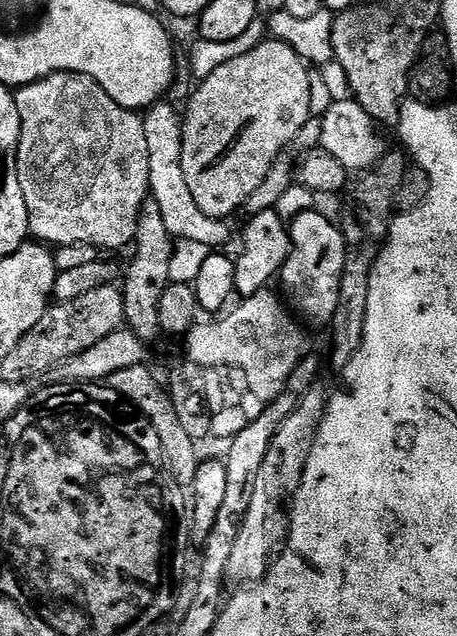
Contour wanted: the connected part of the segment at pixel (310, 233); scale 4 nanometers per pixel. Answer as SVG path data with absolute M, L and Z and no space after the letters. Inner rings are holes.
M319 209L303 212L290 223L292 252L278 274L284 282L283 294L297 312L301 311L316 323L331 324L334 309L338 309L338 289L342 285L342 265L346 261L348 247L344 232L336 227Z

